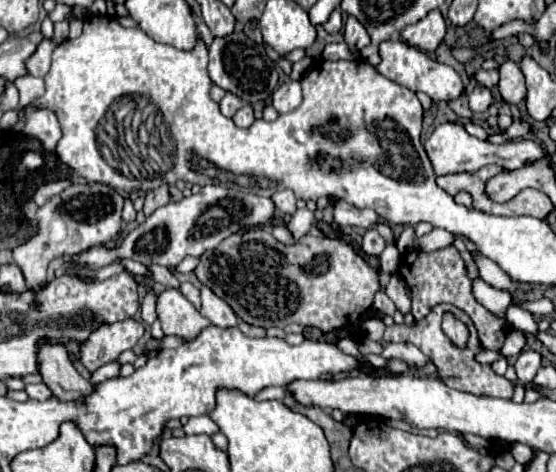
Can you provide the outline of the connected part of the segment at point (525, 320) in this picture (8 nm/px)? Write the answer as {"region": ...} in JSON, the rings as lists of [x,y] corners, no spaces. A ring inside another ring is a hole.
{"region":[[[508,308],[508,312],[506,312],[506,318],[510,320],[510,324],[512,324],[512,328],[516,328],[516,330],[522,330],[522,332],[532,332],[532,334],[538,334],[538,324],[536,324],[536,320],[534,320],[534,316],[530,314],[530,312],[526,312],[526,310],[522,310],[522,308]]]}

